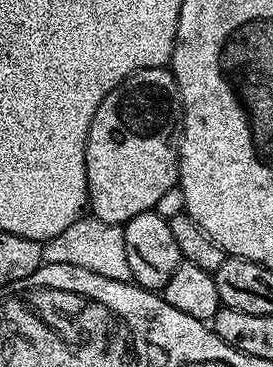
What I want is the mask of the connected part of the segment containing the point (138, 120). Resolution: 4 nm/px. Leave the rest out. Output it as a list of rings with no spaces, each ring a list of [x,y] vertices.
[[[169,68],[160,69],[141,69],[136,71],[128,79],[124,79],[124,83],[117,85],[111,93],[104,99],[104,103],[100,103],[100,107],[96,107],[96,115],[92,115],[92,127],[88,131],[88,143],[86,144],[86,178],[88,179],[88,209],[91,214],[100,219],[104,219],[104,223],[112,223],[113,225],[125,226],[127,221],[132,220],[136,215],[148,213],[154,210],[156,202],[169,189],[178,185],[178,147],[180,144],[179,133],[182,123],[182,98],[178,96],[178,84],[174,78],[173,72]]]

